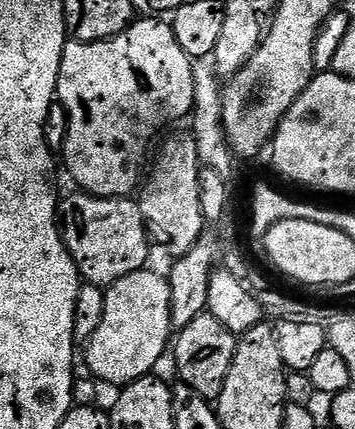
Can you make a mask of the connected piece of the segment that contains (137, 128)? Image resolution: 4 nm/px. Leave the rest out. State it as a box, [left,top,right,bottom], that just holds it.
[58,18,195,198]

